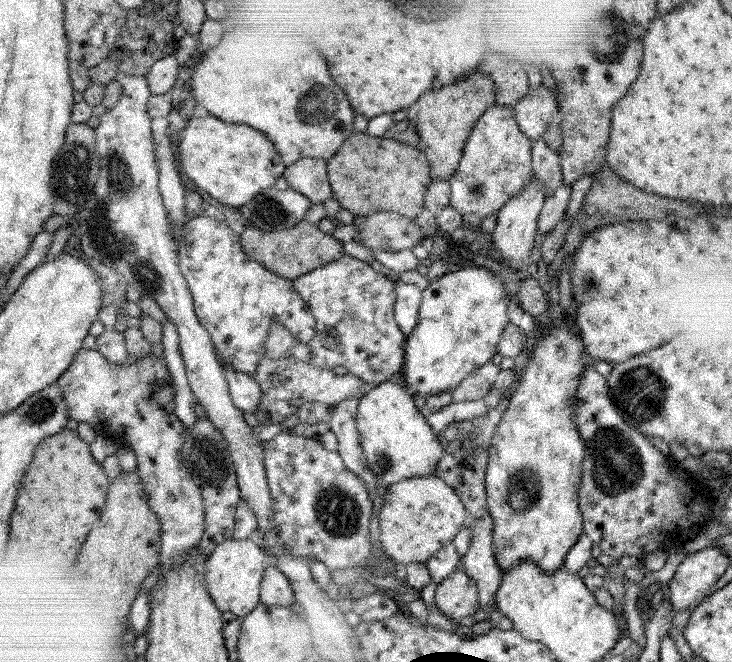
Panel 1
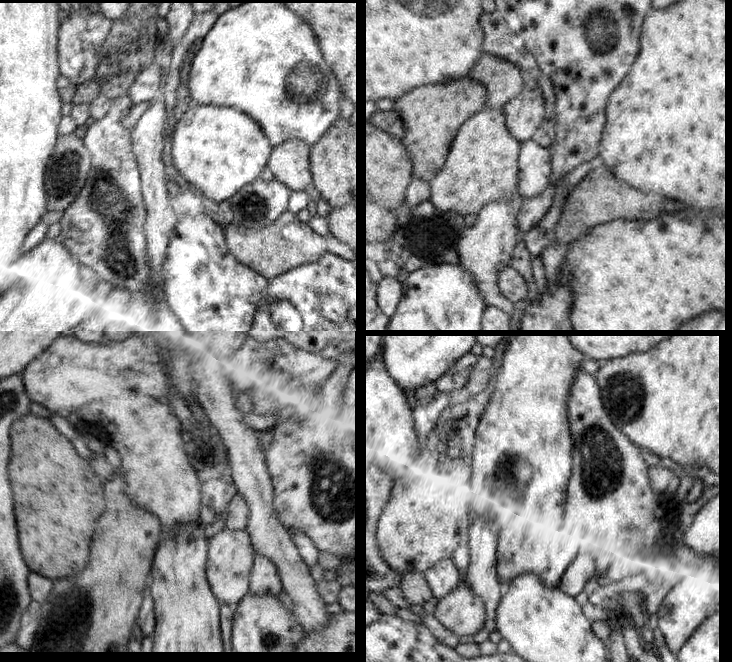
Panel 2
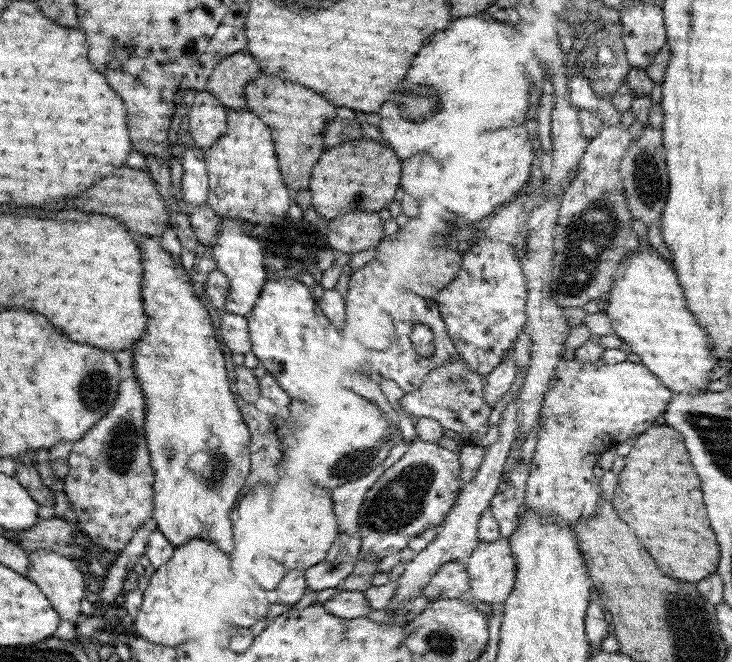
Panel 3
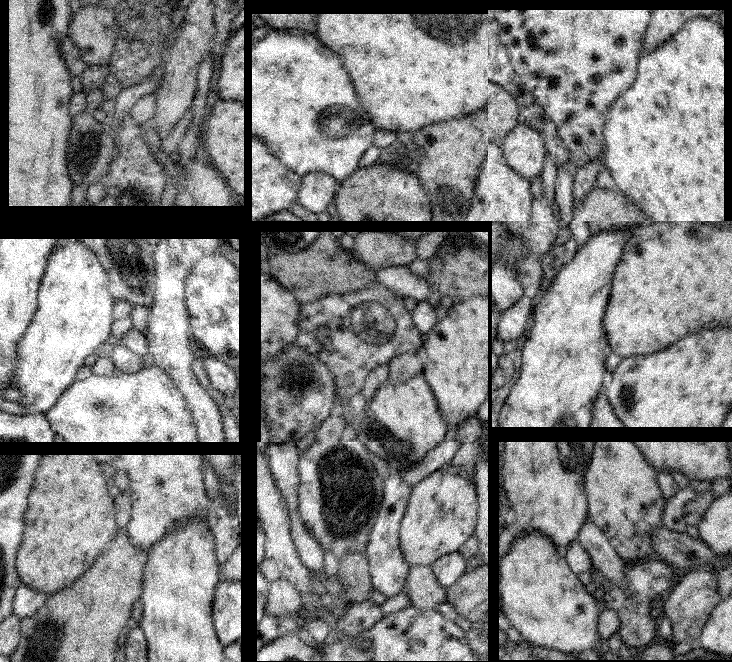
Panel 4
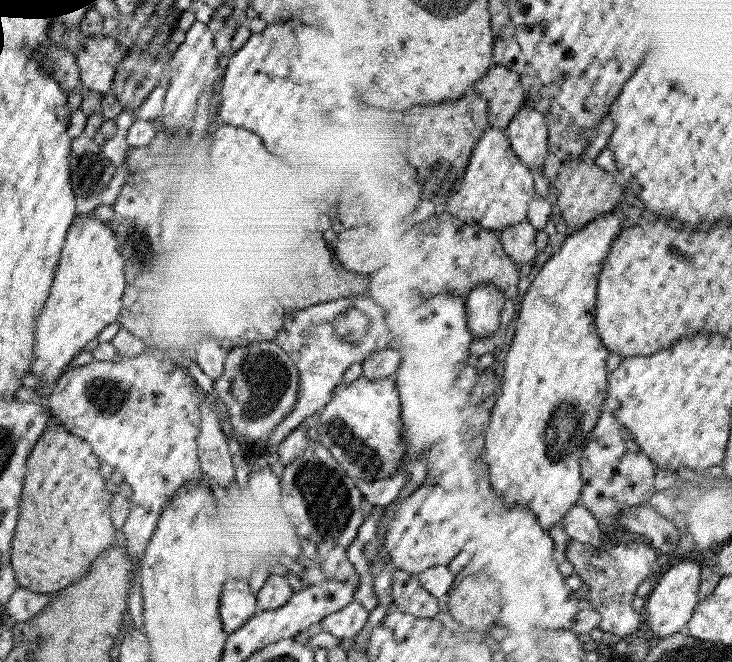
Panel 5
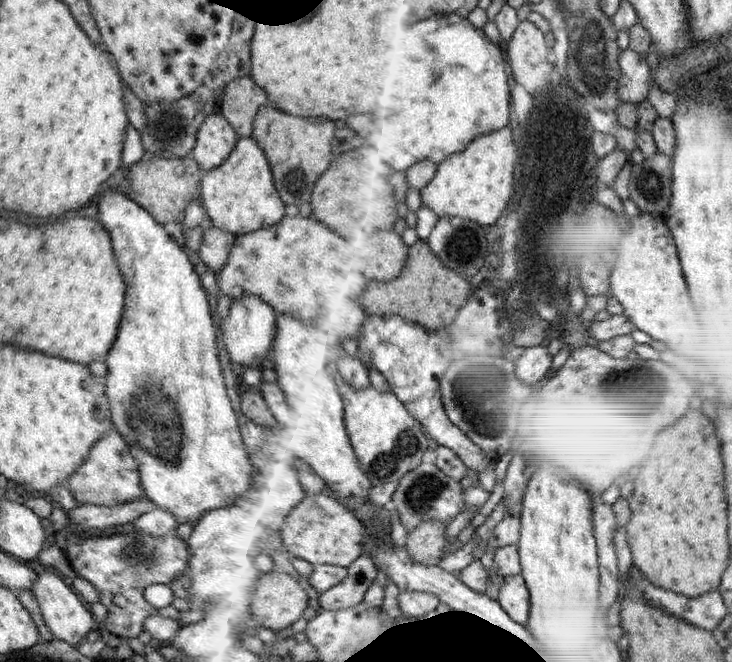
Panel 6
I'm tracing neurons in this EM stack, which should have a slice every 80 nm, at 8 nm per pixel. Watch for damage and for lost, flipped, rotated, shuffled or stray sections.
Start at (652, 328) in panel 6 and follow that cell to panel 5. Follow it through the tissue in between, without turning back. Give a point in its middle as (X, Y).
(88, 295)

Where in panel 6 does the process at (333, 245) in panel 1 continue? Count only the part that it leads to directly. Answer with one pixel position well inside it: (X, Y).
(428, 294)

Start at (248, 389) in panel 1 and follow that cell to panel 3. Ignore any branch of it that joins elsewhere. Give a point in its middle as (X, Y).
(498, 382)

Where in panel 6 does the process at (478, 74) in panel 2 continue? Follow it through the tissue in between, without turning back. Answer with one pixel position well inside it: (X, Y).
(241, 99)

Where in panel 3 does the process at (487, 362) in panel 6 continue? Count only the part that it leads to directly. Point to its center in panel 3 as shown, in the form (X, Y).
(452, 396)

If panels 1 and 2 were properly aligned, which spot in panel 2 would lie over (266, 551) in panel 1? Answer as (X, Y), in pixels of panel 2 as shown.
(258, 536)

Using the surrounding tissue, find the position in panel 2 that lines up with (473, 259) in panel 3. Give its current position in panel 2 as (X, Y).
(216, 241)

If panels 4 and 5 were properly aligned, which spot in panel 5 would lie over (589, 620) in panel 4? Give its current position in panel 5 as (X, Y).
(576, 609)

